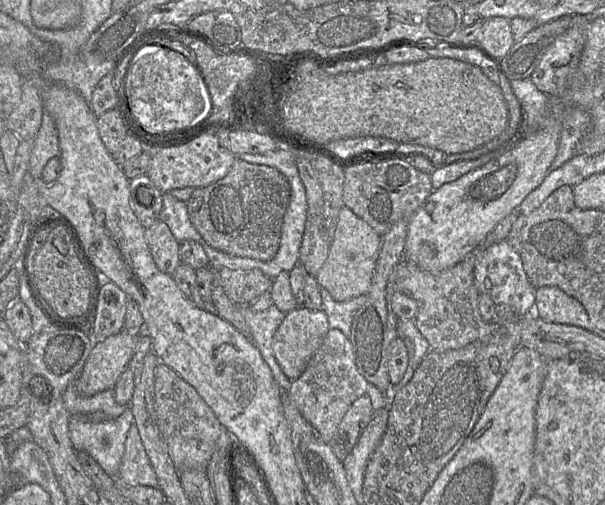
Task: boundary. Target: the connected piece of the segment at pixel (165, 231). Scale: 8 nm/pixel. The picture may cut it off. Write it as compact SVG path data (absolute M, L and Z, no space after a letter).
M161 220L145 229L145 238L158 269L172 275L181 263L179 243L167 224Z

